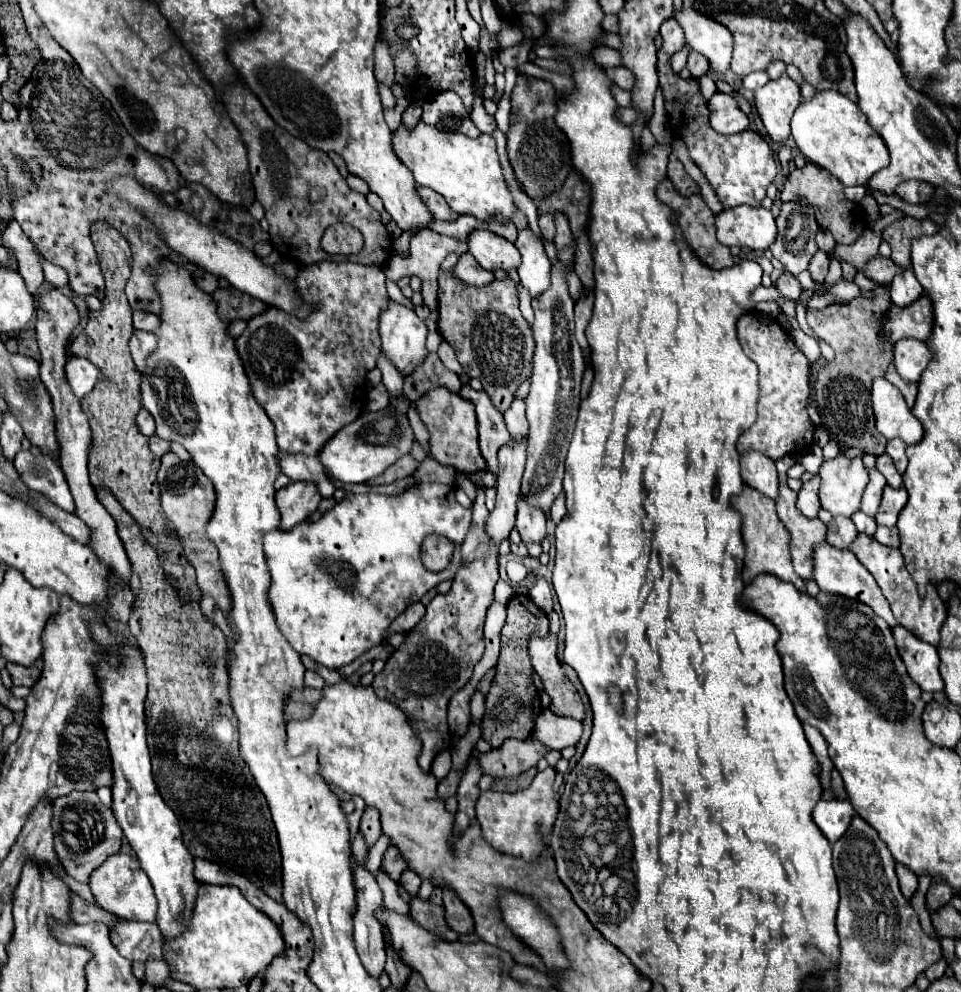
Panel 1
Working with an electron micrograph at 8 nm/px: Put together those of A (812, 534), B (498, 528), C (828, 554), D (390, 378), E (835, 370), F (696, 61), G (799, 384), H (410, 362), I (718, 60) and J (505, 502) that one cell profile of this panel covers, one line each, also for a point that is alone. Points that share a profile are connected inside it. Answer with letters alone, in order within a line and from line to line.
A
B J
C
D
E
F
G
H
I

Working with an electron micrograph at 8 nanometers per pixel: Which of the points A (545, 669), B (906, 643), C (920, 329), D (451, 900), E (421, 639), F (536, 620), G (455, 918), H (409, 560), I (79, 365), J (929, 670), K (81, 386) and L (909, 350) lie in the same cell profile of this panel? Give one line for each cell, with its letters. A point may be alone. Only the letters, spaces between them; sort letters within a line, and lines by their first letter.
A
B J
C
D G
E
F
H
I K
L

